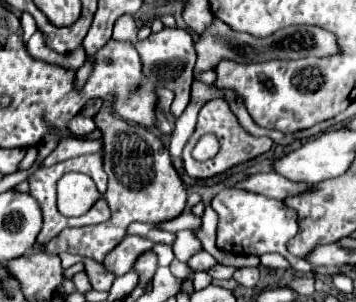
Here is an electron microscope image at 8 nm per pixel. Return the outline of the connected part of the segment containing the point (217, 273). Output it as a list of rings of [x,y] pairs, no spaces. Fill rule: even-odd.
[[[217,264],[215,268],[211,268],[209,270],[209,276],[213,279],[230,279],[233,277],[236,268],[231,266],[224,266],[221,264]]]

